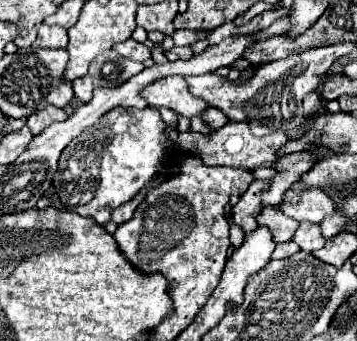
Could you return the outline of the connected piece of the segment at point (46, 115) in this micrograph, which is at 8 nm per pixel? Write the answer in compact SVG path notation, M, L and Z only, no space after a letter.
M47 106L47 108L31 114L31 116L27 118L27 126L31 128L31 132L33 132L33 136L35 136L35 134L41 134L51 122L61 122L61 120L65 120L65 118L67 118L65 110L59 110L59 108L55 108L55 106Z

